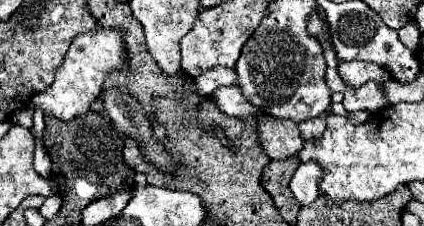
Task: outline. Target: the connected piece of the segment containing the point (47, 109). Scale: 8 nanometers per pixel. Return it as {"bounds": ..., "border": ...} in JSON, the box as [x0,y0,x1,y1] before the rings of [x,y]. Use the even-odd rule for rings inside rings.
{"bounds":[32,25,128,121],"border":[[[96,25],[94,31],[74,37],[64,57],[64,63],[56,71],[56,81],[44,93],[34,95],[32,105],[40,107],[44,115],[52,115],[60,121],[76,119],[90,111],[90,105],[102,91],[106,75],[114,69],[124,69],[126,65],[128,65],[128,49],[124,43],[124,31]]]}

